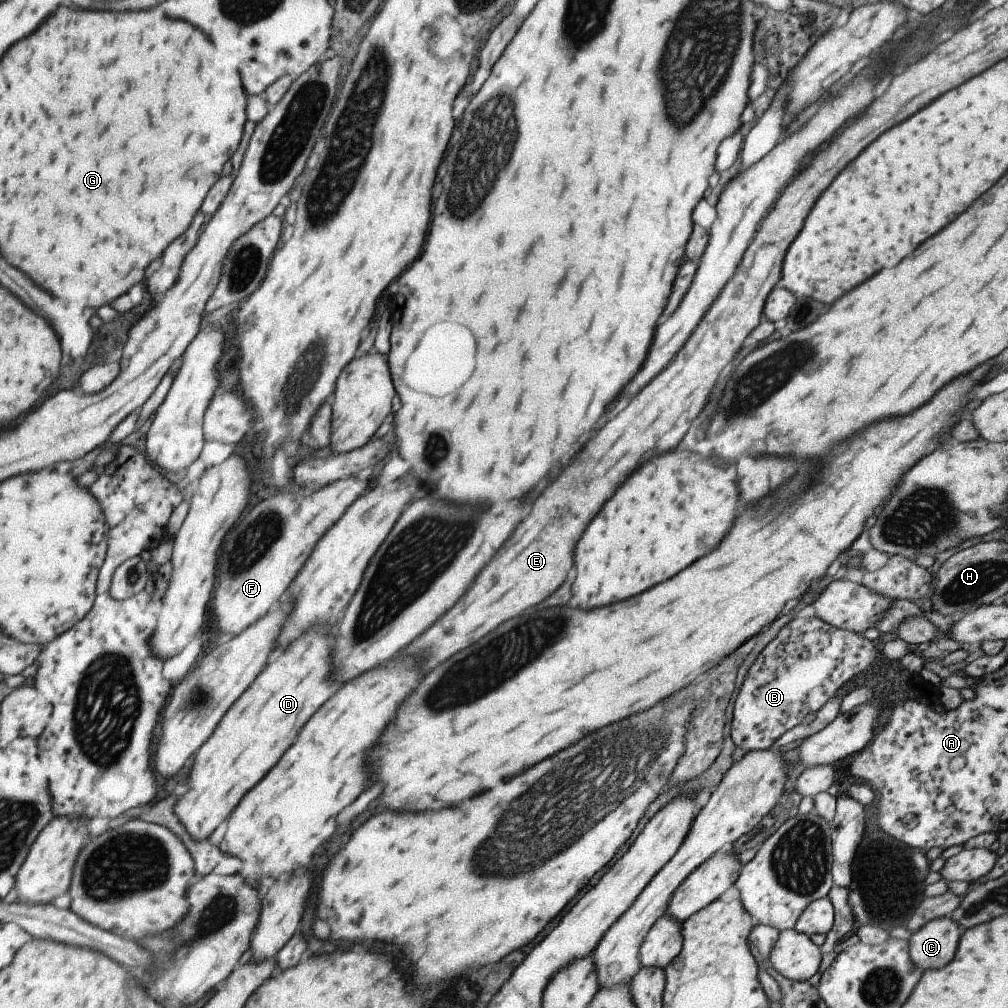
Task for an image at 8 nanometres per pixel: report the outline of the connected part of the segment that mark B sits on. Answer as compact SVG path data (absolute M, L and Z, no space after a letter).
M817 615L793 617L759 652L747 670L734 698L730 738L735 747L746 751L768 749L784 732L799 725L807 714L817 712L827 699L847 680L859 672L867 672L878 656L876 646L857 633L835 628Z

